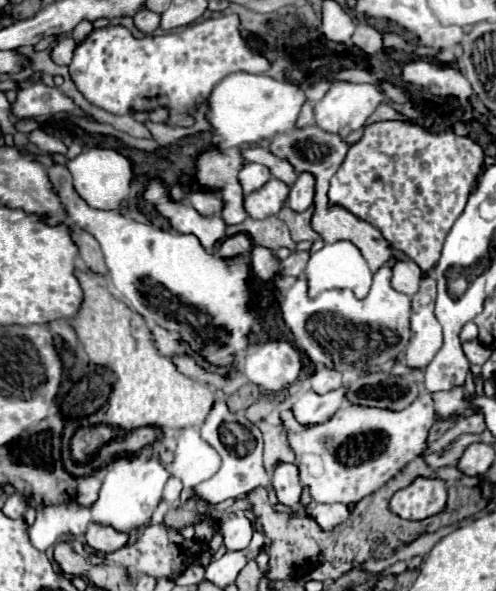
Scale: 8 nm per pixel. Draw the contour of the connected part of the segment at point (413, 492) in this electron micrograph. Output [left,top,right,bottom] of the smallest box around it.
[390,478,446,520]

